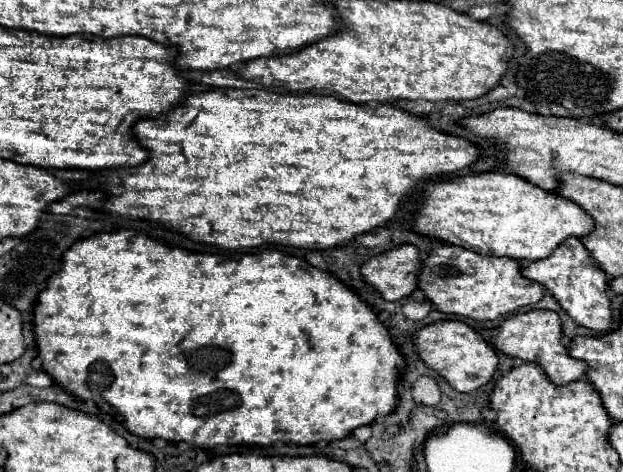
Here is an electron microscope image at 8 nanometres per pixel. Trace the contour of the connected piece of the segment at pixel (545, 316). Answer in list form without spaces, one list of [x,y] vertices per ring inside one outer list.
[[[529,310],[529,312],[519,312],[515,316],[509,316],[501,322],[501,326],[497,328],[499,332],[489,340],[489,344],[501,352],[507,354],[511,358],[519,358],[523,362],[533,362],[539,364],[545,372],[545,376],[557,384],[557,386],[565,386],[571,380],[579,380],[585,376],[585,368],[583,362],[571,358],[567,354],[567,348],[561,344],[561,322],[559,316],[555,312],[549,310]]]

